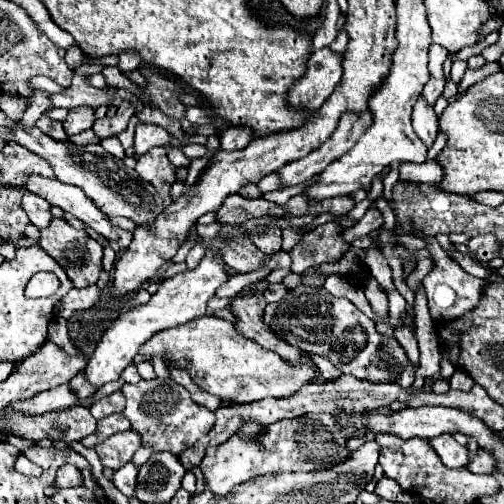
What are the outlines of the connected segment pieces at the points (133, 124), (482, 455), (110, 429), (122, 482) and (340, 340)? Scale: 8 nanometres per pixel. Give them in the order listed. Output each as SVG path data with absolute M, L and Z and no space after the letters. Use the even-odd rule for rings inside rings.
M135 114L135 120L129 120L129 126L117 136L119 140L121 140L121 144L123 144L123 148L129 148L131 144L133 144L133 134L135 134L135 128L137 128L137 124L139 124L139 118L137 118L137 114Z
M479 450L479 454L469 464L469 470L475 472L475 474L491 474L495 470L493 460L491 460L491 454L487 454L485 450Z
M111 414L111 416L99 420L99 434L95 434L91 438L83 438L83 444L87 448L91 448L95 442L101 442L103 438L109 438L111 434L125 432L125 430L131 430L131 422L123 414Z
M127 462L125 466L121 466L121 468L113 474L111 482L113 482L125 496L131 498L131 496L135 496L137 474L139 474L139 468L137 468L133 462Z
M299 284L297 288L289 290L287 298L273 302L273 304L267 304L265 322L267 322L267 326L271 326L271 330L277 330L277 334L283 340L287 340L289 344L299 346L301 350L305 350L309 354L319 354L319 356L327 358L337 370L341 370L343 374L351 374L359 380L367 380L367 382L375 382L375 384L399 382L401 372L409 366L407 352L403 350L403 346L395 338L383 336L375 328L375 322L371 318L367 318L351 300L331 296L325 288Z

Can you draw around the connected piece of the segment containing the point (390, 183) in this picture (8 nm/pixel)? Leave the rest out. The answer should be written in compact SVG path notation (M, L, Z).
M398 168L391 169L383 179L383 196L387 201L392 200L393 186L399 181Z

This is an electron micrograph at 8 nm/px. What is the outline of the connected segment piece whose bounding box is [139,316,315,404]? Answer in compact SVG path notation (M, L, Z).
M201 316L183 326L167 328L151 336L141 348L141 356L161 354L165 362L171 362L175 368L183 368L191 374L197 386L229 402L253 402L263 398L283 398L295 394L303 384L307 384L315 374L313 366L299 364L291 366L281 362L279 354L261 348L249 338L235 332L233 324L215 316Z

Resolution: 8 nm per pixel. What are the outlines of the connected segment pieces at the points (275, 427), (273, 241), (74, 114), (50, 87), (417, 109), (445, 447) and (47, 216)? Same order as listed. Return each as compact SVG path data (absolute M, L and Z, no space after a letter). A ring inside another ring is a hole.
M305 414L299 418L273 422L265 426L257 436L233 434L221 446L207 448L201 462L201 472L211 492L223 496L229 494L233 486L257 476L277 472L313 472L339 466L351 454L347 440L349 438L345 436L345 432L341 432L333 414Z
M271 230L271 234L265 234L263 238L255 238L253 244L265 254L275 254L281 250L281 230Z
M79 106L69 110L67 118L63 120L63 126L67 134L73 136L83 130L91 129L93 122L95 122L95 110L90 106Z
M35 76L31 78L30 86L33 90L43 90L51 94L60 93L65 90L55 81L46 76Z
M423 94L417 98L415 106L413 106L413 114L411 114L411 122L413 122L413 130L415 134L423 140L423 144L427 148L431 148L431 144L435 142L435 136L439 132L439 124L437 124L437 116L433 110L433 104L429 104Z
M441 434L437 438L431 438L429 444L439 454L445 466L449 468L461 468L467 464L467 448L457 444L451 434Z
M25 190L23 198L21 198L21 206L23 210L27 212L29 220L37 226L37 228L43 228L51 222L51 212L49 212L49 202L37 194L31 194L29 190Z

